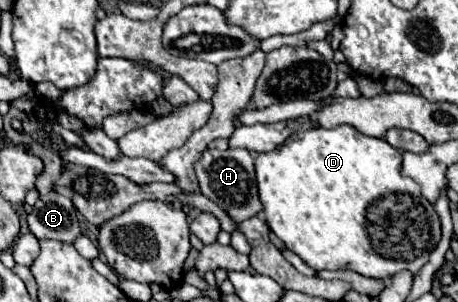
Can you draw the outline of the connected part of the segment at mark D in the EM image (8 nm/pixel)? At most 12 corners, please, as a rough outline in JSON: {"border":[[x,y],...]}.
{"border":[[351,125],[257,153],[313,269],[417,273],[441,239],[401,153]]}

